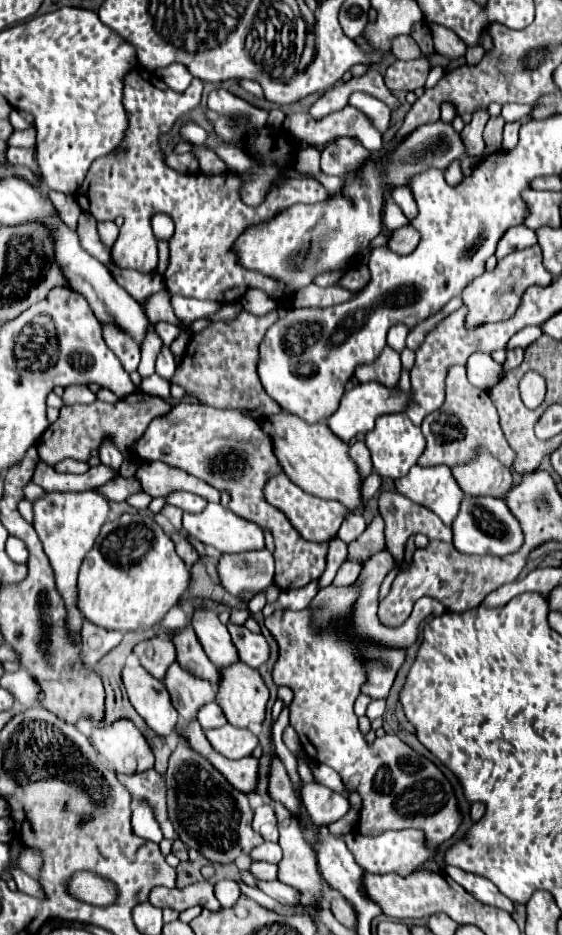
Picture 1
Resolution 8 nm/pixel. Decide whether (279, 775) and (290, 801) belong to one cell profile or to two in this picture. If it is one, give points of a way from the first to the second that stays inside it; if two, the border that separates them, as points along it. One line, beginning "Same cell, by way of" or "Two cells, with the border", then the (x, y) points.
Same cell, by way of (286, 788)

